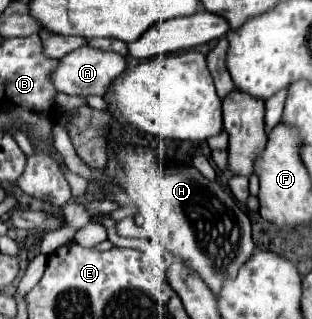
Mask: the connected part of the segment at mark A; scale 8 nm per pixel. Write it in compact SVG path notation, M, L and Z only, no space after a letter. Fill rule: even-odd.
M83 46L81 50L73 50L73 54L67 54L65 58L61 58L61 64L53 72L53 82L55 82L55 88L63 94L105 96L111 82L115 78L119 78L125 72L125 68L127 68L125 56L107 52L107 50L99 50L99 48L91 48L91 46Z

